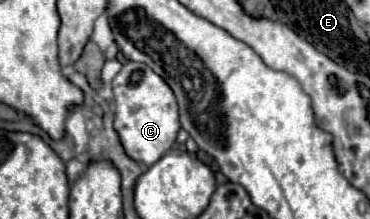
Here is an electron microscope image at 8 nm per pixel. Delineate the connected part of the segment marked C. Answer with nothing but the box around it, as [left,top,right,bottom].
[113,63,181,163]

